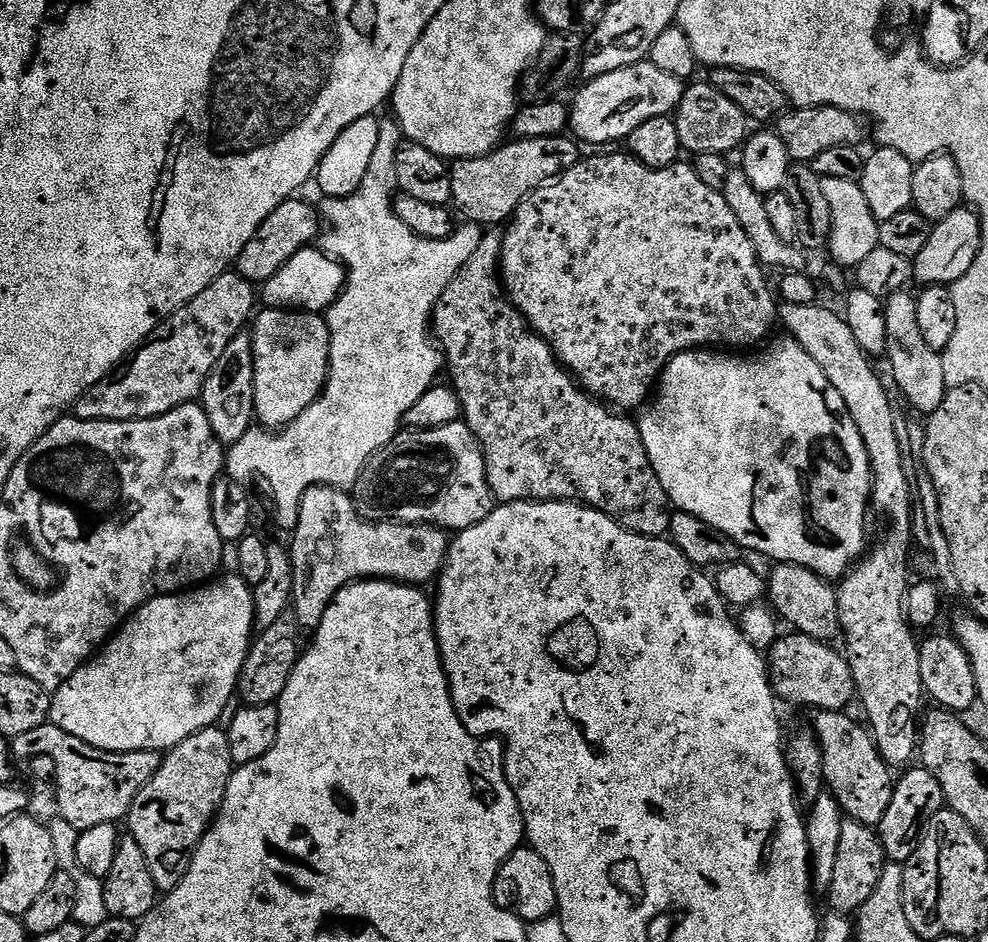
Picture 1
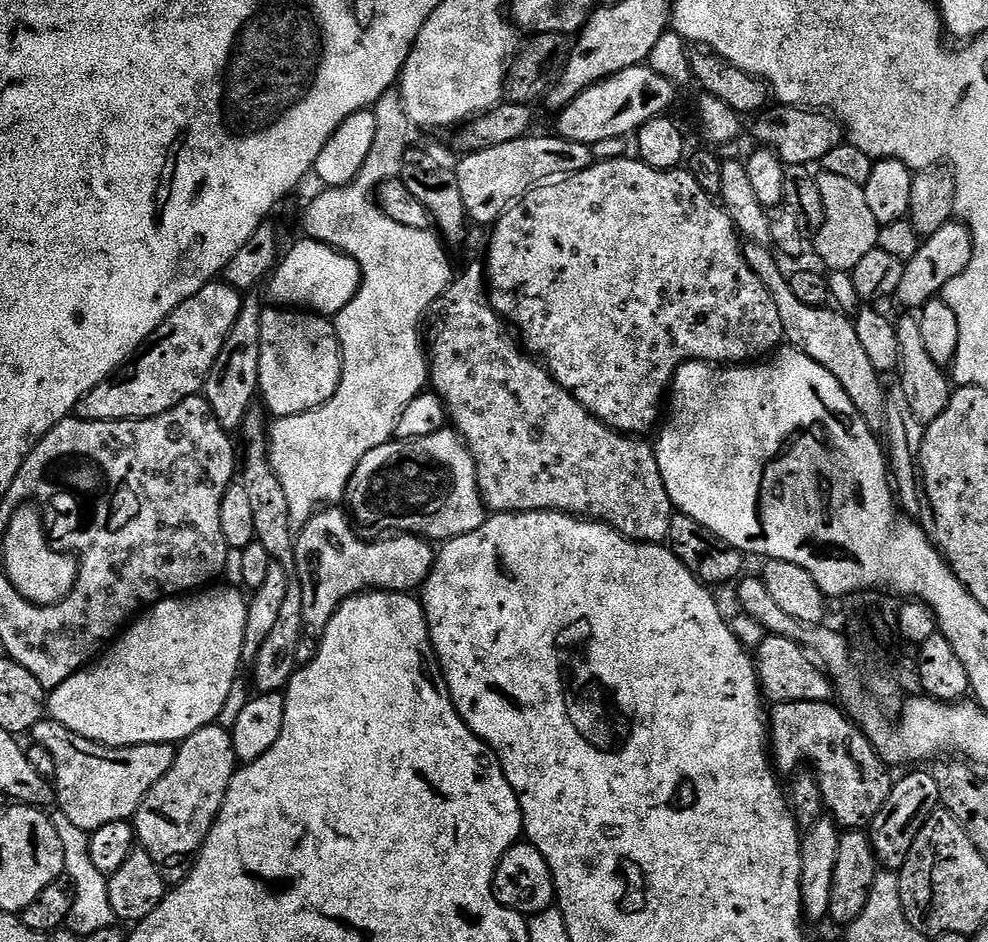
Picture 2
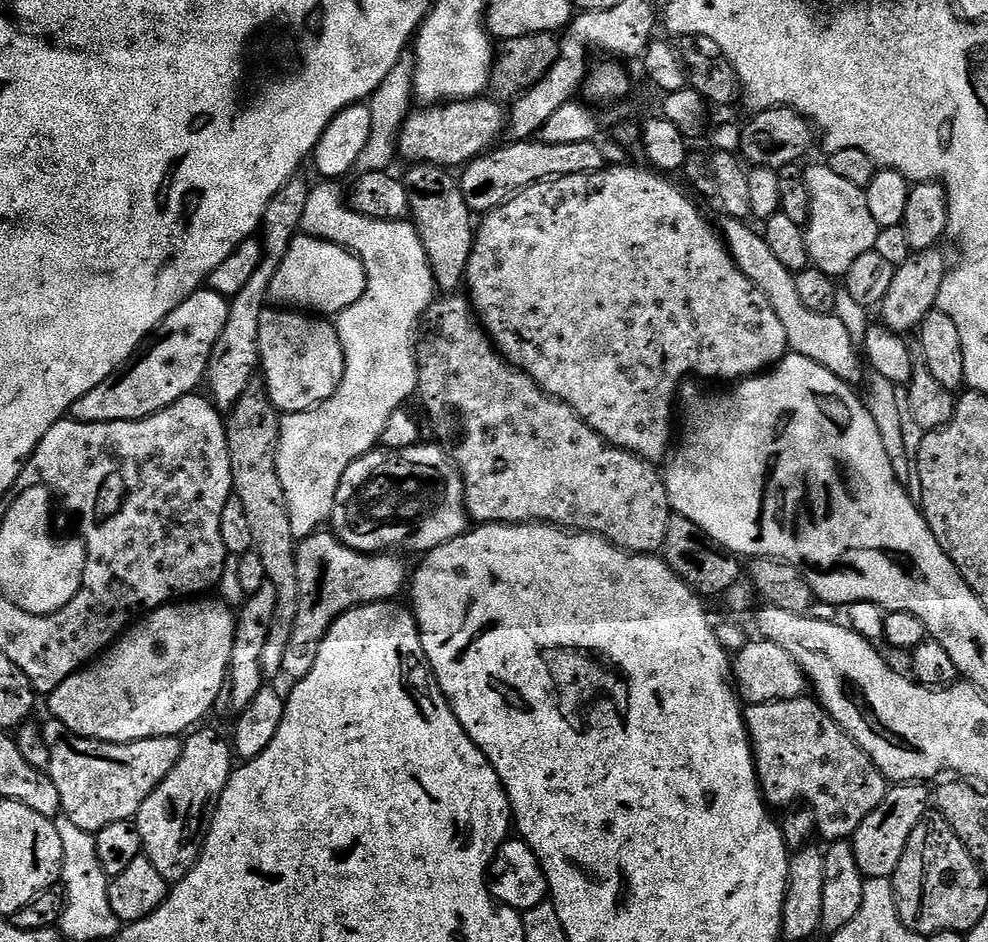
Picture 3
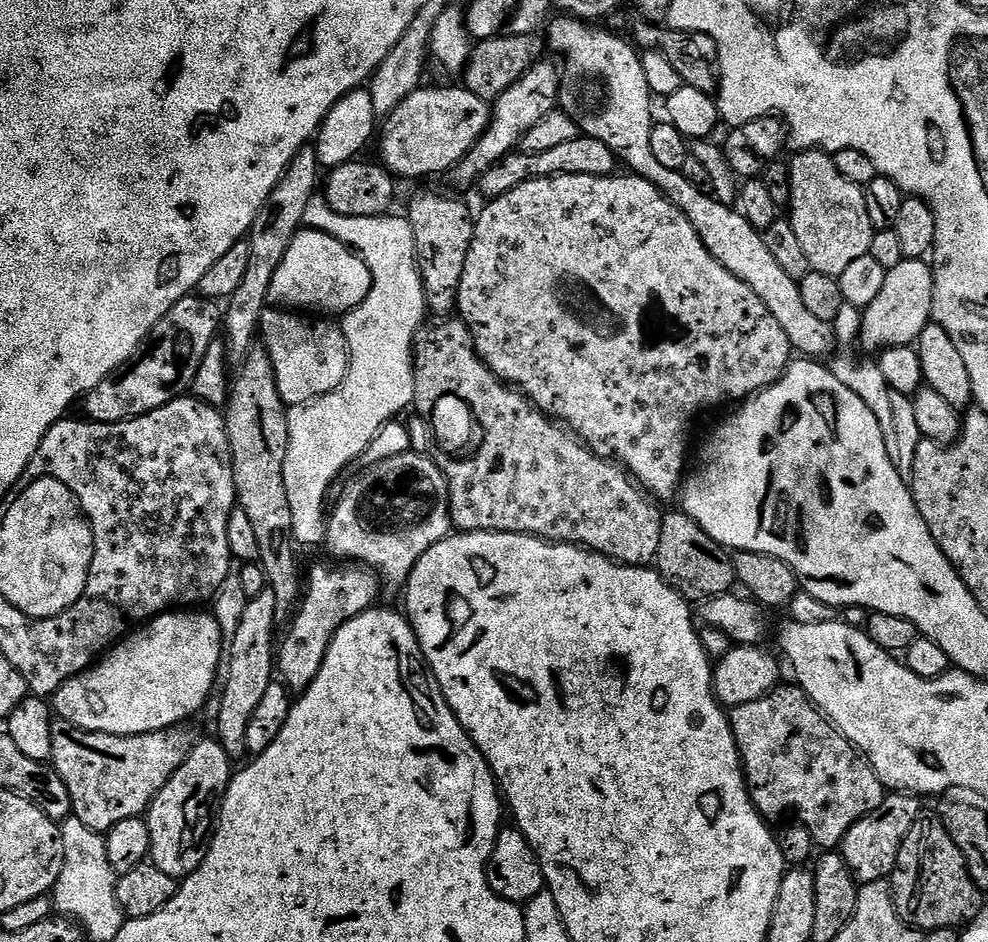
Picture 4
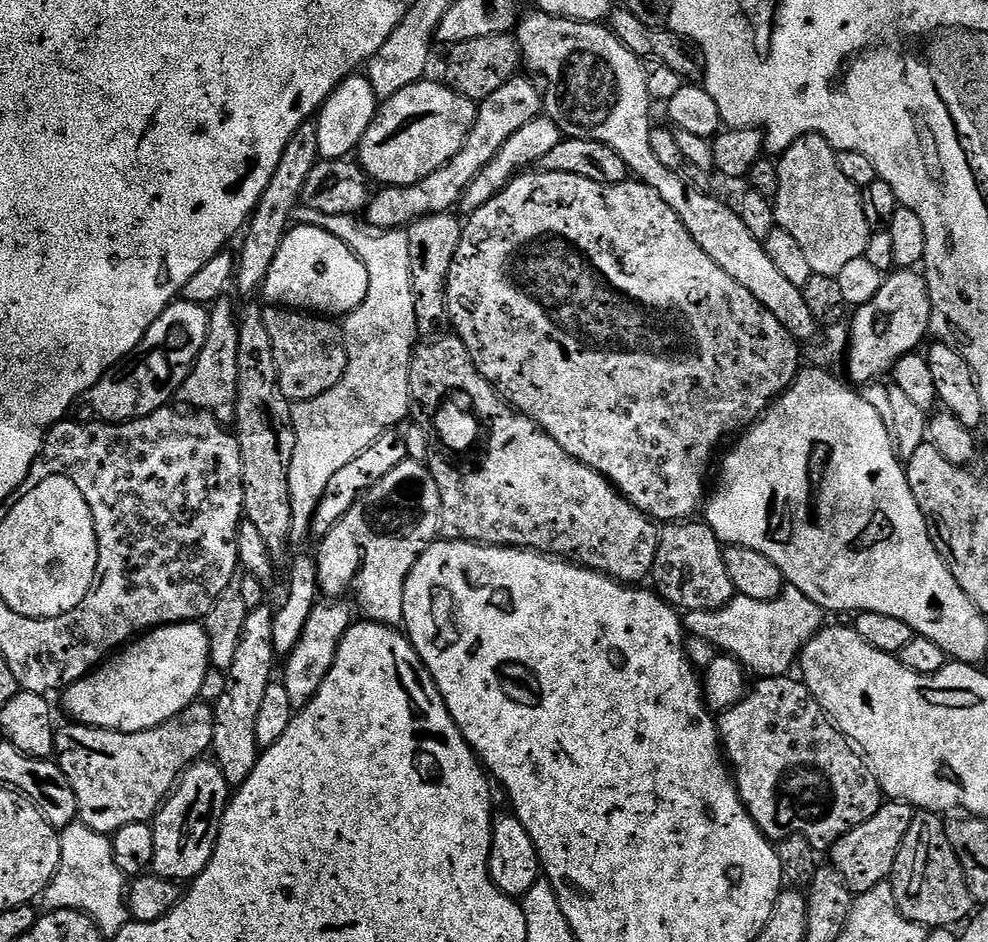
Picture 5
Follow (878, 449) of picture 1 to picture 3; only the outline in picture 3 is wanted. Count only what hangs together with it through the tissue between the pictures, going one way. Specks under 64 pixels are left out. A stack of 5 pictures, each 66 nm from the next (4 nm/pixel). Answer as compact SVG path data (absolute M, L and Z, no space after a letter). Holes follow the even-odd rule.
M729 218L723 222L725 223L724 228L722 227L724 245L728 247L728 252L732 255L738 270L742 270L742 274L746 274L746 278L750 278L754 286L762 290L762 294L766 294L770 306L774 306L783 328L786 329L789 349L797 356L810 358L810 362L818 362L818 366L830 370L847 384L859 385L862 356L851 341L850 333L839 315L814 314L814 310L809 310L801 302L798 290L794 286L796 281L794 273L786 270L782 262L778 262L778 257L771 252L770 246L766 246L763 235L757 229L755 232L748 225L751 223Z

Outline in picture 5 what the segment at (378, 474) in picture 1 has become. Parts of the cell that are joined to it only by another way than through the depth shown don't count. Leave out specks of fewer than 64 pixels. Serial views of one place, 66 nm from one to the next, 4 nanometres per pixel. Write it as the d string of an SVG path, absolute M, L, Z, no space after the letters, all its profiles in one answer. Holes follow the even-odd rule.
M406 459L402 466L394 466L378 486L374 486L319 541L320 553L315 553L319 591L328 598L340 598L344 592L356 592L355 607L365 621L374 624L403 625L404 591L408 575L418 558L427 548L435 544L440 536L440 519L442 518L442 498L438 482L429 470L427 463Z

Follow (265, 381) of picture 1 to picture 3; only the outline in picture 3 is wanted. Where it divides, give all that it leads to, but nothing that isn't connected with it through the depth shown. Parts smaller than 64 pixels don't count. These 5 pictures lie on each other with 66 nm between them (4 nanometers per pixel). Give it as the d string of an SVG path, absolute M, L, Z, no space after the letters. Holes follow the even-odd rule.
M269 306L258 326L258 346L263 387L281 414L317 408L329 400L344 381L344 347L331 319Z

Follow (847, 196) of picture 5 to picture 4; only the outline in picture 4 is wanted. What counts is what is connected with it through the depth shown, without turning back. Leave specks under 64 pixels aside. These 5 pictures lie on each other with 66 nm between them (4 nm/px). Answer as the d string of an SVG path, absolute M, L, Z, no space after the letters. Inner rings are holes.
M800 150L790 160L790 198L786 219L794 226L800 245L810 258L813 272L837 278L858 258L868 255L870 242L878 231L866 211L864 189L838 174L832 156L823 150Z

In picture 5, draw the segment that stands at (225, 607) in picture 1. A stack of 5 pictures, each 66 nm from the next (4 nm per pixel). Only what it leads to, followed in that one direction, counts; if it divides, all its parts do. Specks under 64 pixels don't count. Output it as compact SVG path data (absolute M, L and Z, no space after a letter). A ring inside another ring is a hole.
M200 622L193 623L191 628L186 624L163 624L160 628L154 628L151 632L145 632L139 638L131 641L119 654L113 655L111 659L100 665L91 674L83 676L78 682L74 682L66 689L63 689L64 708L69 712L71 719L78 724L86 724L90 728L108 728L112 732L141 732L157 728L160 724L165 724L170 718L182 714L191 704L197 703L201 699L200 691L204 688L204 683L208 680L209 665L211 665L211 640L205 625ZM192 631L192 636L187 636L187 632ZM121 655L121 656L120 656ZM205 664L205 665L204 665Z

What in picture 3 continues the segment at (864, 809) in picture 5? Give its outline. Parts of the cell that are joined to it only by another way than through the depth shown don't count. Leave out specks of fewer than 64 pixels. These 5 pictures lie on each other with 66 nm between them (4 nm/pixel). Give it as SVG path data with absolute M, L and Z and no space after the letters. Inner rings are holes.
M801 698L799 700L775 700L774 702L750 704L744 708L744 721L746 722L748 735L752 741L752 753L756 759L756 776L760 779L760 791L763 792L765 801L773 809L780 808L779 810L784 810L789 806L796 806L803 802L814 814L816 832L819 835L824 835L826 838L825 841L848 840L858 830L858 826L862 826L862 822L866 822L866 814L870 814L876 809L884 800L884 795L888 793L890 787L889 781L884 779L883 774L878 770L878 766L874 766L871 758L840 729L838 722L834 722L834 718L820 705L819 700L815 698Z

